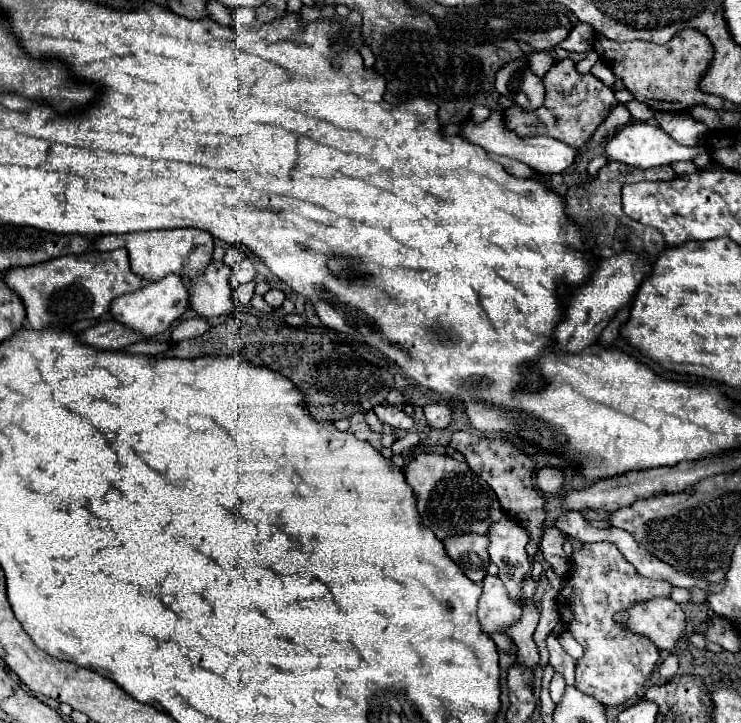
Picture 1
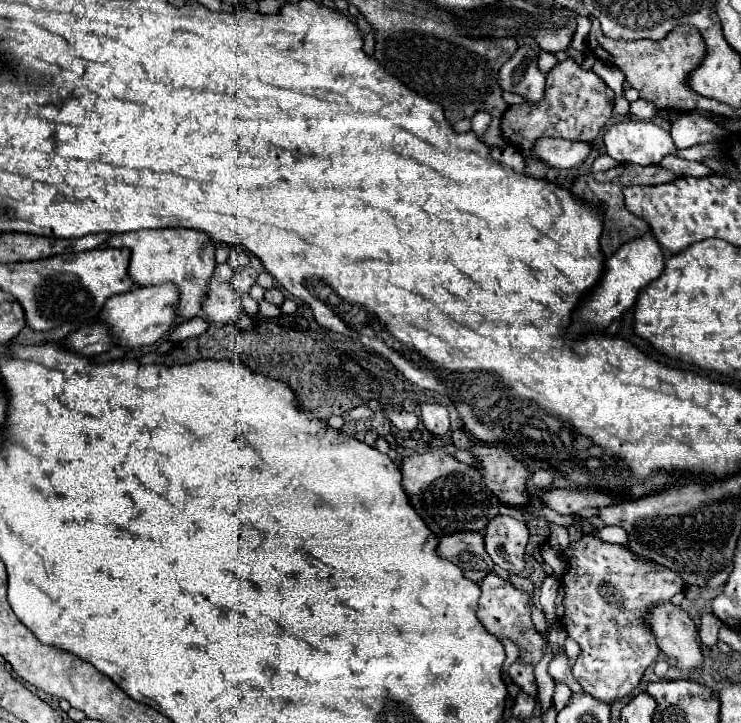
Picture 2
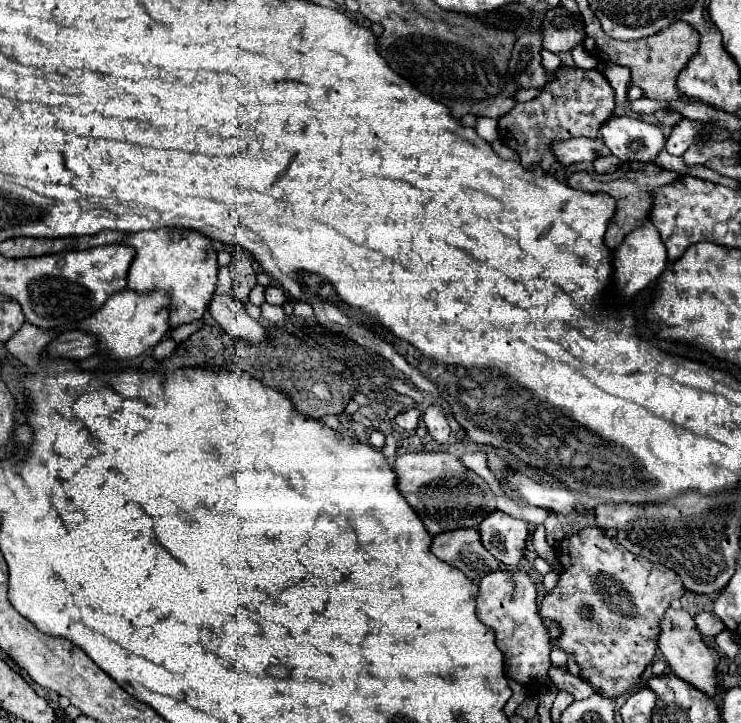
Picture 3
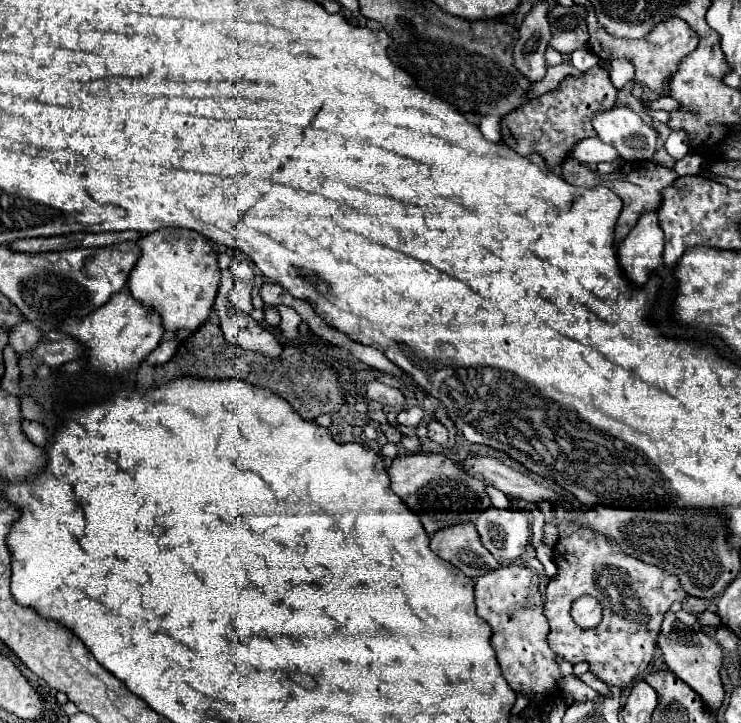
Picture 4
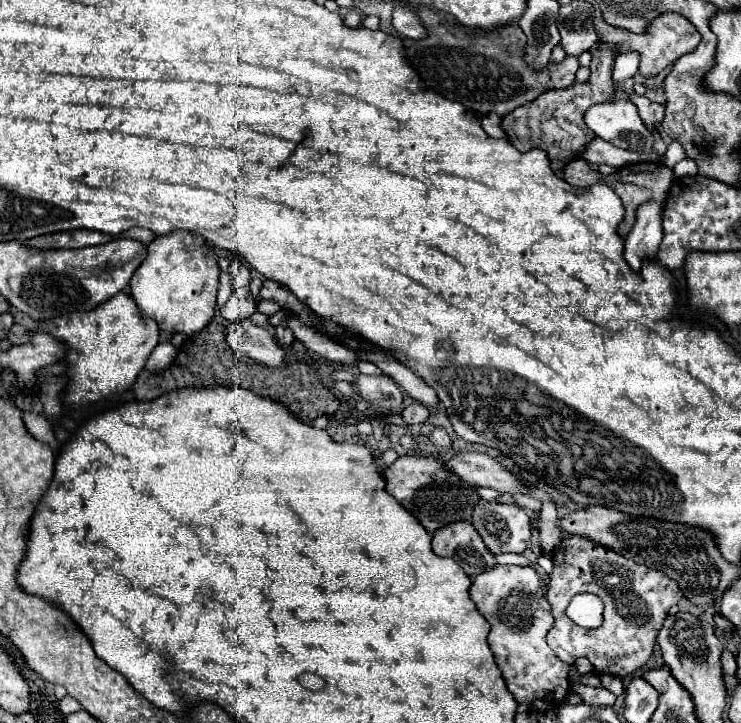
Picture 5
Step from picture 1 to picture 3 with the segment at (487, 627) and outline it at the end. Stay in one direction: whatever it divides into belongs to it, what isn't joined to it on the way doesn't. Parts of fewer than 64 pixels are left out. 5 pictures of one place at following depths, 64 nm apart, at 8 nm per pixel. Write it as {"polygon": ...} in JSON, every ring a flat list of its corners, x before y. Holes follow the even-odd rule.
{"polygon":[[492,572,480,580,480,592,476,602,476,616,482,624,494,630,496,644,504,654,508,674,520,684,542,682,548,676,550,662,550,634,542,626,536,596,528,596,528,600,520,600,520,604,512,604,514,594,514,578,516,572]]}

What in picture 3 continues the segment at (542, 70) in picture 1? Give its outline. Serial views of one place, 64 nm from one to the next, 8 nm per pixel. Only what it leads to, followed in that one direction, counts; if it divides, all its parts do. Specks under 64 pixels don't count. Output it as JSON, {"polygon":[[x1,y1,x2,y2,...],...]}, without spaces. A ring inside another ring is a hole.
{"polygon":[[542,50,542,66,544,66,544,70,550,74,550,72,554,72,554,70,560,66,560,58,558,58,554,52]]}

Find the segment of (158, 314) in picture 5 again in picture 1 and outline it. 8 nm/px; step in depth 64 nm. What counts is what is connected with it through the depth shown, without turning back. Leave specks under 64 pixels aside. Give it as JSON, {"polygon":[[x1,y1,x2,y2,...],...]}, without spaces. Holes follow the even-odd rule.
{"polygon":[[176,228,176,230,152,230,152,232,132,232,120,236,96,236,93,250,109,252,117,248,126,248,130,254,132,270,144,276,148,282,156,282,166,274,180,274,186,282,200,276,204,266,212,260,212,234,198,228]]}

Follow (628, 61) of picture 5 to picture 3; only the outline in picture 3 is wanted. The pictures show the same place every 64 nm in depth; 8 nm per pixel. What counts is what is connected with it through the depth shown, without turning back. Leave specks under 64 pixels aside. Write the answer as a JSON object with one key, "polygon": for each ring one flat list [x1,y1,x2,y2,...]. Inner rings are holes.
{"polygon":[[612,64,600,66,598,70,608,78,610,86,614,88,614,92,616,92,616,104,618,104,618,106,626,104,626,102,628,102,626,90,628,90,628,84,630,84,628,70,624,70,624,66,612,66]]}

